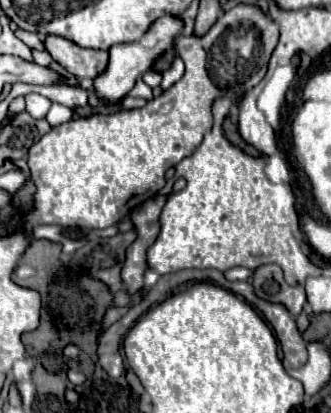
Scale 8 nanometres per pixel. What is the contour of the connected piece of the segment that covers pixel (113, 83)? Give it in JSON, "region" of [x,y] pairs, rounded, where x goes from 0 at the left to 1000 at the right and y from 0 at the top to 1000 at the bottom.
{"region":[[[486,41],[486,51],[462,56],[462,70],[450,70],[450,80],[438,80],[438,90],[402,109],[341,109],[341,119],[329,119],[329,157],[323,167],[281,191],[281,220],[293,230],[293,240],[311,254],[360,254],[372,245],[372,235],[402,215],[408,196],[420,191],[426,177],[450,172],[462,148],[505,119],[523,114],[523,94],[547,80],[547,46],[535,41]]]}

